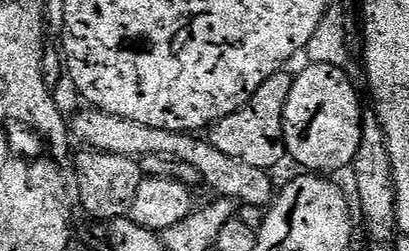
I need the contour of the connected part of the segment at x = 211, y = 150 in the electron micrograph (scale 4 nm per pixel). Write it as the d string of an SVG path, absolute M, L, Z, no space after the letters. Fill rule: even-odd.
M97 110L75 111L69 121L68 128L78 140L83 140L88 147L94 148L95 153L108 156L132 156L141 158L148 155L158 155L175 165L187 164L195 168L206 179L208 187L219 197L226 197L241 204L251 204L261 209L275 199L276 184L270 181L271 173L265 168L248 166L236 158L228 158L228 154L220 154L216 146L212 146L209 139L199 138L189 132L165 132L148 126L140 126L140 122L121 120L118 116L109 116L106 112ZM202 139L202 140L198 140Z

